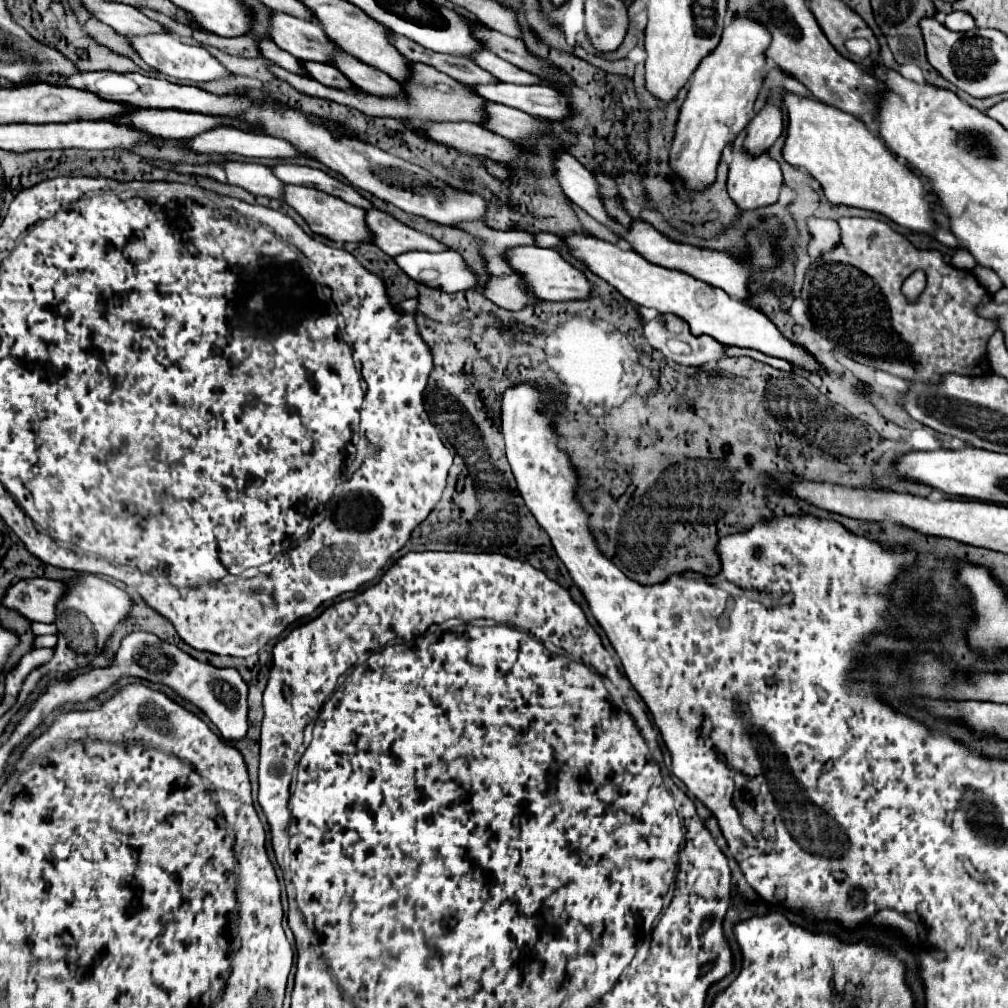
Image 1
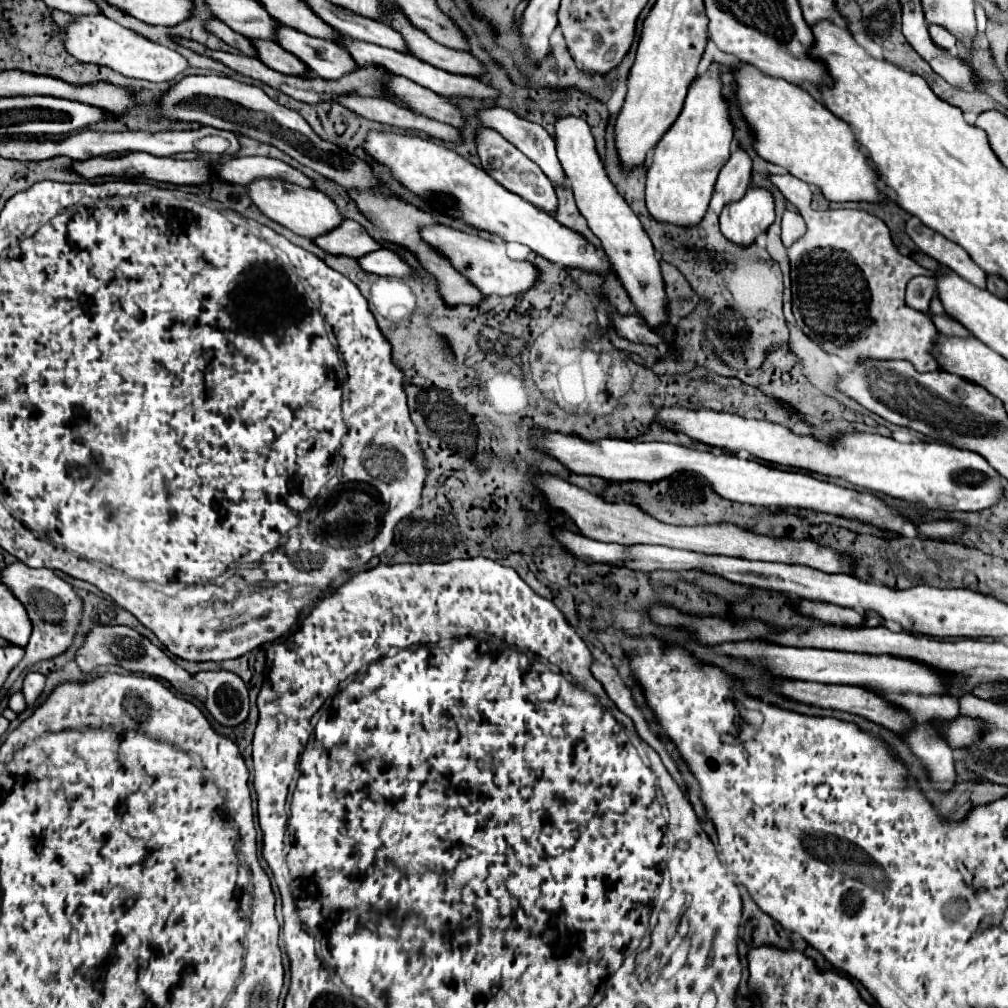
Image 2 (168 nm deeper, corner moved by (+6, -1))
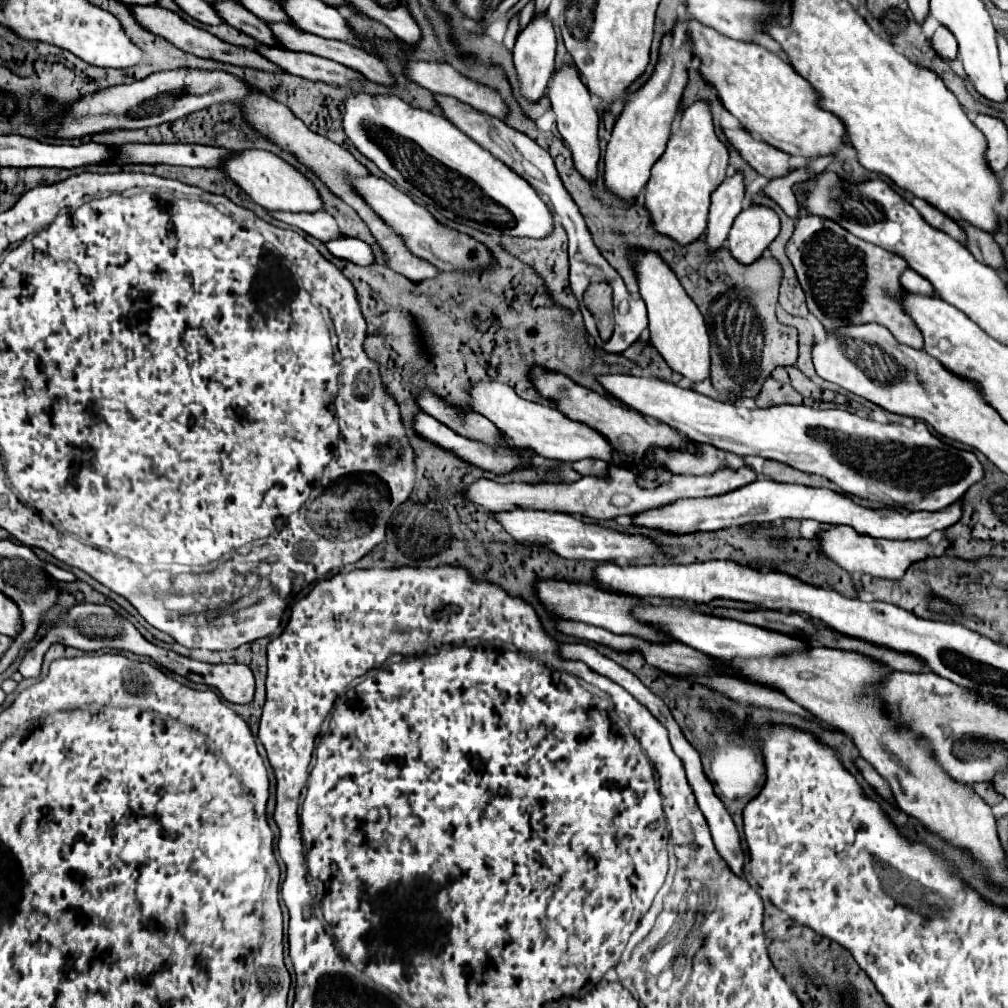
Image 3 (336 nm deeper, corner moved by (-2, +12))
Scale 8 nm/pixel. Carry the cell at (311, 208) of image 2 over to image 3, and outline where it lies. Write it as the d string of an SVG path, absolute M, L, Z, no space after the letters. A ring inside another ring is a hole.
M241 150L225 158L219 166L255 204L267 210L289 210L289 212L317 212L323 208L315 186L293 166L267 150Z

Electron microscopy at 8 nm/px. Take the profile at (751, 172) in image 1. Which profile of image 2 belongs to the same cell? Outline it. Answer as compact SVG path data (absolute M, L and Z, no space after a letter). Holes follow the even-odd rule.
M751 185L739 199L721 211L721 231L737 245L751 245L759 229L767 229L775 219L775 199L765 187Z

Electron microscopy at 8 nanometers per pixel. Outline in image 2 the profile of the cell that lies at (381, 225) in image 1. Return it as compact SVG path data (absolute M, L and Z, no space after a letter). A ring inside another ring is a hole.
M345 219L337 229L333 229L327 235L321 235L315 239L315 243L333 253L333 255L349 255L349 257L365 257L365 253L373 253L379 247L383 249L383 243L373 239L357 221Z

